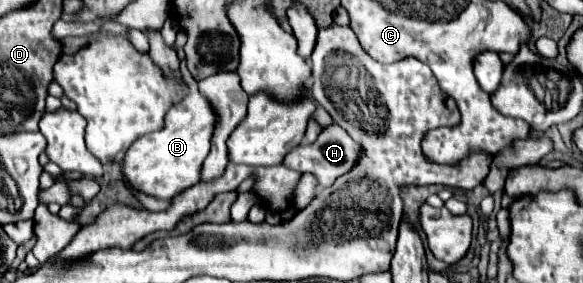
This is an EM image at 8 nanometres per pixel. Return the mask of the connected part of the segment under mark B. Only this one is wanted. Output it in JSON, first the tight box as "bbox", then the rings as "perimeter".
{"bbox":[122,60,216,200],"perimeter":[[[186,60],[180,61],[180,71],[187,86],[190,86],[188,94],[186,94],[186,100],[182,100],[180,104],[174,104],[168,114],[166,114],[166,126],[158,132],[150,132],[148,136],[140,136],[126,152],[124,160],[122,160],[122,174],[124,174],[124,180],[138,192],[142,194],[148,194],[148,196],[154,196],[158,200],[172,200],[174,196],[178,196],[178,192],[184,192],[186,188],[194,186],[200,178],[200,166],[204,162],[204,158],[208,156],[210,152],[210,136],[212,136],[212,130],[214,130],[214,122],[216,122],[216,116],[212,112],[212,106],[208,104],[208,100],[198,92],[198,86],[196,86],[196,80],[192,80],[190,72],[186,65]]]}

